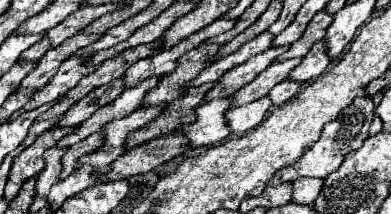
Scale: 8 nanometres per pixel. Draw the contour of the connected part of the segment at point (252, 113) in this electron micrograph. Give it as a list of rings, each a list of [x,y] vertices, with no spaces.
[[[261,97],[249,105],[229,109],[225,113],[225,121],[227,121],[233,135],[243,135],[243,133],[251,131],[253,127],[257,127],[265,119],[265,113],[269,109],[271,109],[271,99]]]

